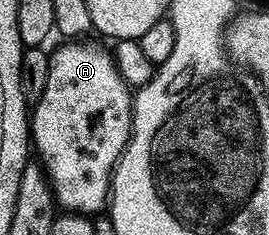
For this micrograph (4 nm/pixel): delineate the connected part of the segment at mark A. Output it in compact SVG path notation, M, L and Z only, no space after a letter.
M66 41L63 47L52 51L48 85L33 104L29 121L32 147L37 162L50 180L55 204L63 212L94 217L107 210L114 167L130 139L132 88L120 77L109 50L105 51L98 43L86 42L90 41Z

